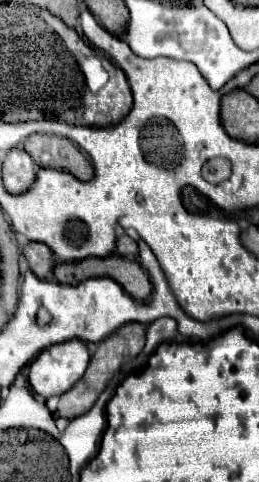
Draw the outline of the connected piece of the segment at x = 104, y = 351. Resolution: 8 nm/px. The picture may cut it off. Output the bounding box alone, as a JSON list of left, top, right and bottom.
[57,322,145,420]

